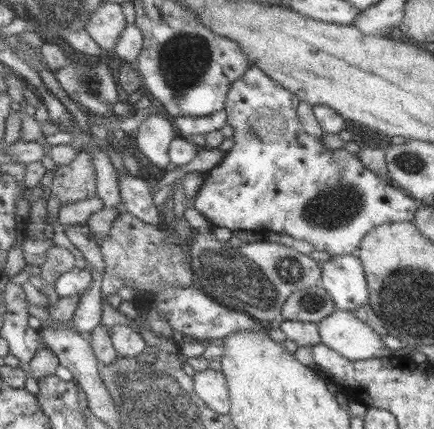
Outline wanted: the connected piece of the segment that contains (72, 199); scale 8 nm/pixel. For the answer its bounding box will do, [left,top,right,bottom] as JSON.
[50,149,98,207]

